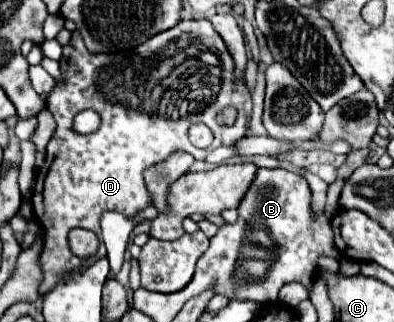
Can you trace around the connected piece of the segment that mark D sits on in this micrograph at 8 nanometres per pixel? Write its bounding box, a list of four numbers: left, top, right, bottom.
[32,18,252,294]

